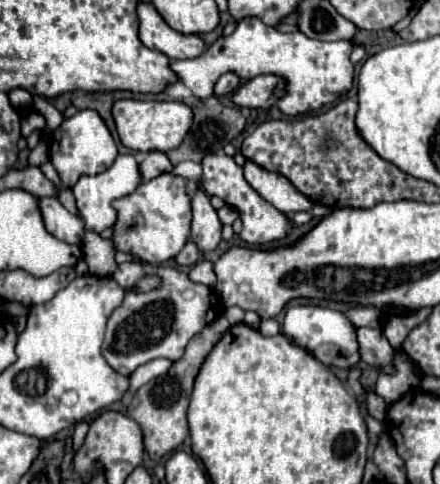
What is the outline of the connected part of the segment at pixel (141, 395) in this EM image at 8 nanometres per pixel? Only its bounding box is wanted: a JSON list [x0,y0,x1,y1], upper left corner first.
[129,316,229,462]

